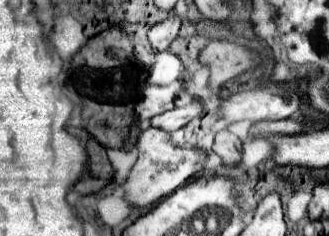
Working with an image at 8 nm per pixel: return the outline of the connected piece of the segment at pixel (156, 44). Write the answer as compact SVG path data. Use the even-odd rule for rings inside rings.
M169 16L167 20L159 22L157 26L153 26L149 30L149 42L151 42L151 48L155 54L159 52L165 52L169 48L169 44L177 38L179 34L179 26L181 26L181 20L179 16Z

